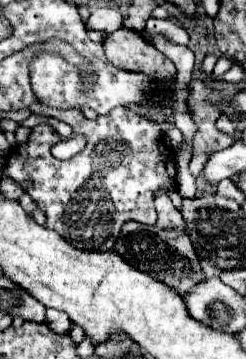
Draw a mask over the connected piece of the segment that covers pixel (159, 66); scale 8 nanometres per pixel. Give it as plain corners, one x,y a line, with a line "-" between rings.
120,28
104,38
104,50
110,64
130,72
142,72
150,78
172,78
174,64
160,54
144,36
130,28

